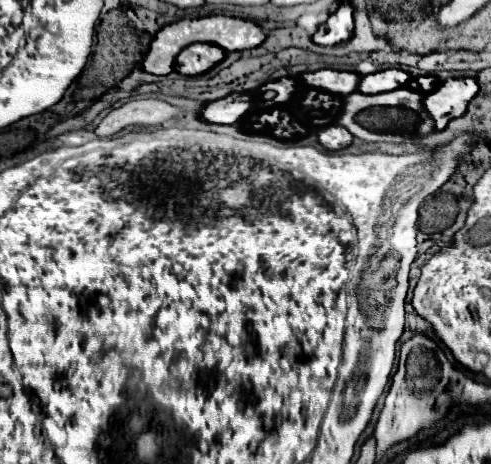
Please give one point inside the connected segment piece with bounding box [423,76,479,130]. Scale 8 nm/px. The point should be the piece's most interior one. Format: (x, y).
(450, 100)

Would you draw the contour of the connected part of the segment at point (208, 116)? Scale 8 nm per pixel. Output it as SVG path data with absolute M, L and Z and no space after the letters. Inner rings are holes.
M233 92L221 100L209 102L203 108L201 118L213 124L239 124L239 120L253 108L255 98L255 92Z

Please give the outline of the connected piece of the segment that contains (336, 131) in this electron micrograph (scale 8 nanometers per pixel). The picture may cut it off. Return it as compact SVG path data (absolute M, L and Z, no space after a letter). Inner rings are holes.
M327 126L327 128L319 130L317 132L318 141L329 151L343 150L343 148L351 146L351 142L353 142L353 134L347 128Z

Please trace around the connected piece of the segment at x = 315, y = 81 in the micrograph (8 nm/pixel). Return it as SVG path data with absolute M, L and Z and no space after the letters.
M323 68L323 70L301 76L301 82L305 86L325 90L325 92L331 92L337 96L347 96L347 94L355 92L359 80L361 80L361 74L357 74L357 72L331 70L331 68Z

